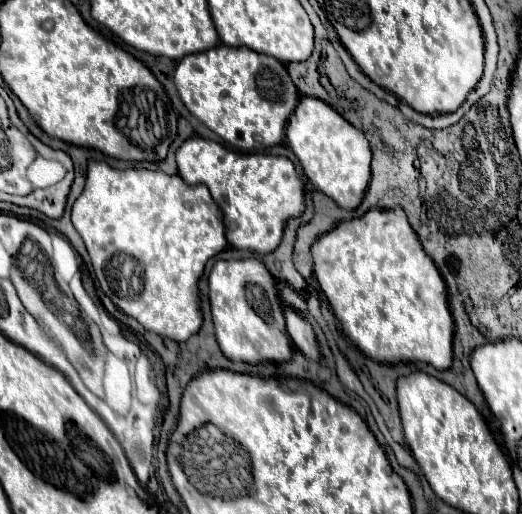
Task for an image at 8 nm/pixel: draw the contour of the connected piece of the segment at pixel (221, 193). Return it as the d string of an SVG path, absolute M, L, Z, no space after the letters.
M200 136L188 138L176 152L178 174L186 184L206 184L220 206L230 246L270 254L282 240L284 222L304 210L302 180L294 164L282 156L244 154Z

